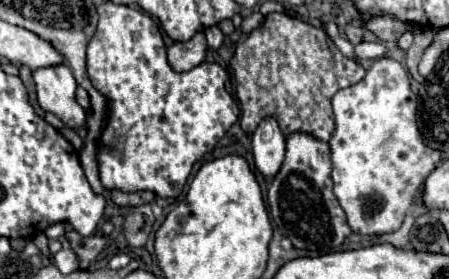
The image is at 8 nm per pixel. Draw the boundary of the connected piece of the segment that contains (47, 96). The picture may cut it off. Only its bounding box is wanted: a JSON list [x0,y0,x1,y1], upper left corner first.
[34,66,86,128]

